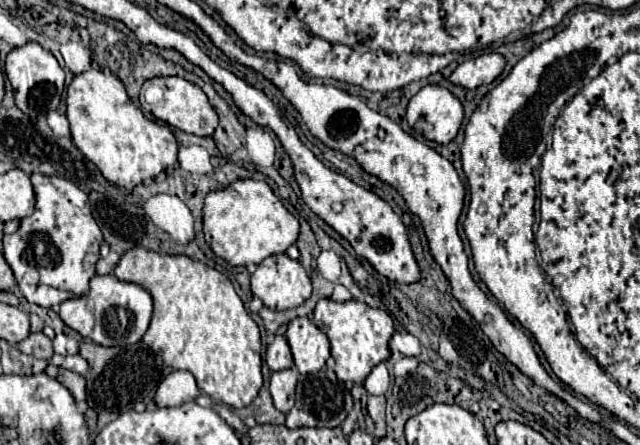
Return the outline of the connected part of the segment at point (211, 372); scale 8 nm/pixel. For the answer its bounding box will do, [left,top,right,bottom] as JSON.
[114,248,262,408]

